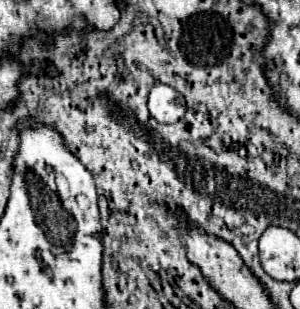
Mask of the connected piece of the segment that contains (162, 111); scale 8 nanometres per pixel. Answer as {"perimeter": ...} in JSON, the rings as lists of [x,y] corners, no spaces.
{"perimeter":[[[156,83],[148,97],[148,109],[152,117],[160,123],[174,123],[186,113],[186,101],[184,95],[176,89]]]}

